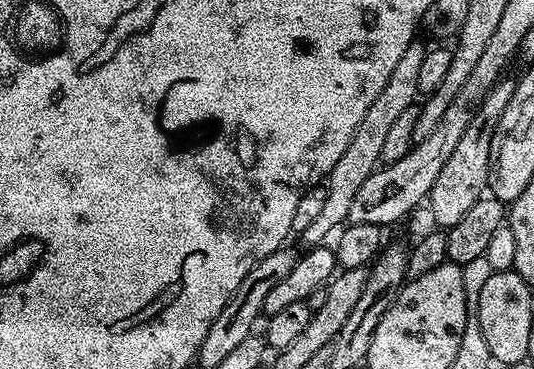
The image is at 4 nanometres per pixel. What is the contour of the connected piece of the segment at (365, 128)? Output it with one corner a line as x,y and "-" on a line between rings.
415,41
404,49
404,57
400,57
396,69
392,69
392,77
388,77
388,85
372,101
368,113
364,113
364,121
356,125
356,133
352,133
352,141
344,153
340,153
340,161
332,165
329,175
324,180
326,196
324,197
324,209
308,225
308,229
300,232
300,239
306,242
306,245
322,245
327,242
326,238
333,236
348,220
348,209
352,207
352,201
356,198
356,192
364,181
373,171
378,170
384,149
384,141
387,140
387,134
391,126
399,119
399,114
409,106
416,103
420,92
416,85
417,78
420,77
420,65
424,62
424,57
428,50
427,44
421,41

